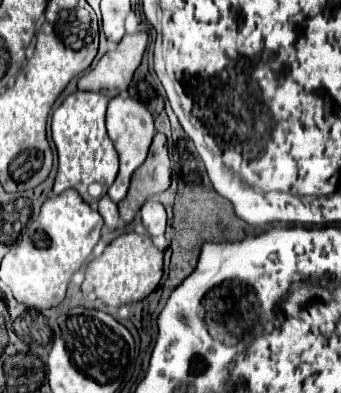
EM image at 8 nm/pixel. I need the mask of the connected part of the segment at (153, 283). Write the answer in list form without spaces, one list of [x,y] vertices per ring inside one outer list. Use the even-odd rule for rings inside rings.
[[[129,232],[115,238],[99,258],[93,258],[89,262],[85,270],[83,290],[95,292],[97,298],[101,298],[107,306],[115,306],[115,308],[123,304],[139,302],[145,296],[149,296],[157,288],[163,276],[163,252],[155,248],[149,234],[147,235],[139,236],[135,232]]]

